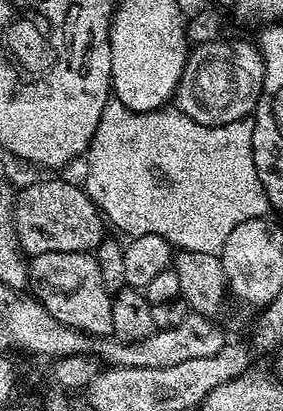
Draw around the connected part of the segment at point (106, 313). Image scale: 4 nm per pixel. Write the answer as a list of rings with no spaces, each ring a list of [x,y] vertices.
[[[45,252],[29,262],[29,286],[34,297],[61,324],[92,336],[107,336],[113,331],[112,291],[105,288],[99,259],[94,253]]]

